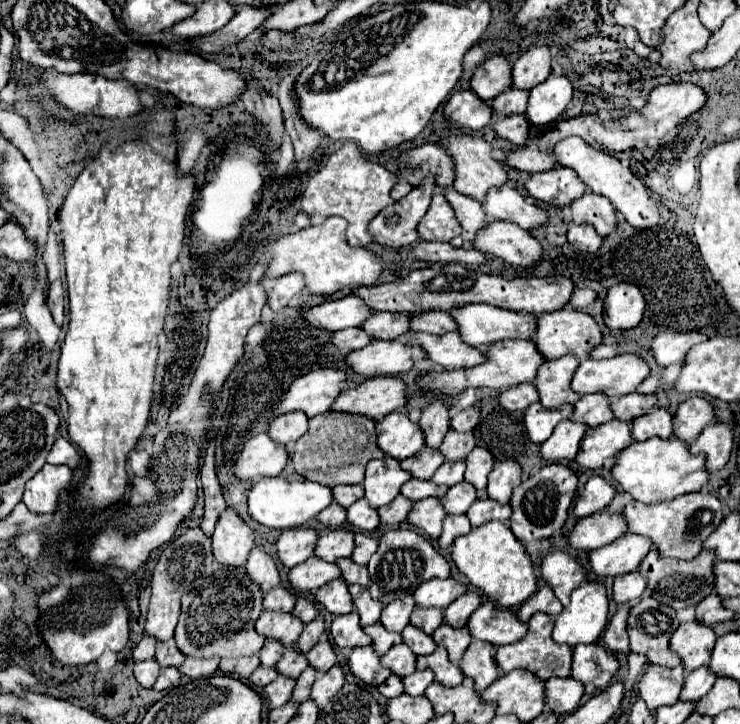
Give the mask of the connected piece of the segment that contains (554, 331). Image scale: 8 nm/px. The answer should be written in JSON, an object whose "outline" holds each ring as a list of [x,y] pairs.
{"outline":[[[562,308],[562,310],[556,310],[556,312],[542,314],[536,320],[534,344],[546,360],[560,358],[560,356],[566,356],[566,354],[586,358],[590,354],[590,350],[594,350],[600,342],[602,342],[602,334],[600,334],[598,324],[594,322],[592,316],[588,316],[584,312],[578,312],[578,310],[572,310],[572,308]]]}

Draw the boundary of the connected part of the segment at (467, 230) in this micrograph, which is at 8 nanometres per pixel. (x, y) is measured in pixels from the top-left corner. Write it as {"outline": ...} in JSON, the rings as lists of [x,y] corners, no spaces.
{"outline":[[[446,188],[446,200],[452,204],[460,224],[462,224],[462,238],[464,242],[474,242],[474,236],[478,234],[478,230],[482,230],[488,222],[486,212],[482,210],[482,204],[456,192],[454,188]]]}

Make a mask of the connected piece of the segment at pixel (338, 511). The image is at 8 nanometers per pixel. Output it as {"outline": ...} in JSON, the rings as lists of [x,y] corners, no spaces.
{"outline":[[[330,504],[330,508],[322,510],[318,516],[316,516],[322,524],[326,524],[328,528],[340,528],[344,522],[346,522],[346,508],[342,508],[340,504]]]}

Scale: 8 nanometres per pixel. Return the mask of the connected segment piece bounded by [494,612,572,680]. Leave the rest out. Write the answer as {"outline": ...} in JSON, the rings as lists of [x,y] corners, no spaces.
{"outline":[[[542,612],[534,614],[528,622],[528,632],[522,640],[496,648],[494,656],[496,656],[498,668],[504,674],[508,674],[510,670],[516,670],[516,668],[524,668],[524,670],[532,672],[538,680],[548,680],[552,676],[568,678],[570,676],[570,662],[572,662],[572,648],[566,644],[556,644],[552,640],[552,626],[554,626],[554,622],[548,614],[542,614]]]}

